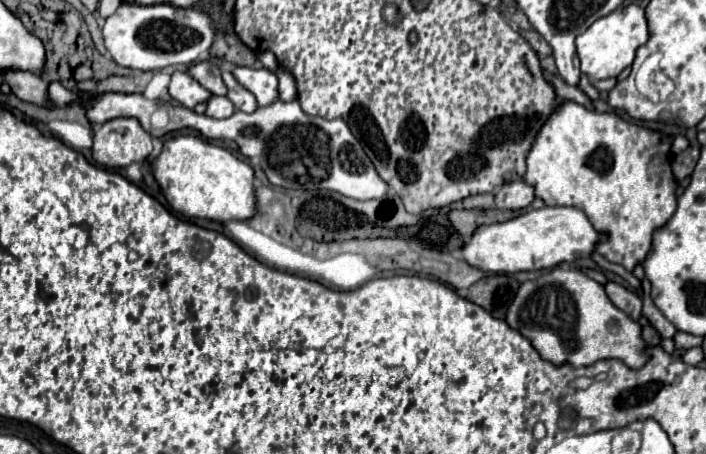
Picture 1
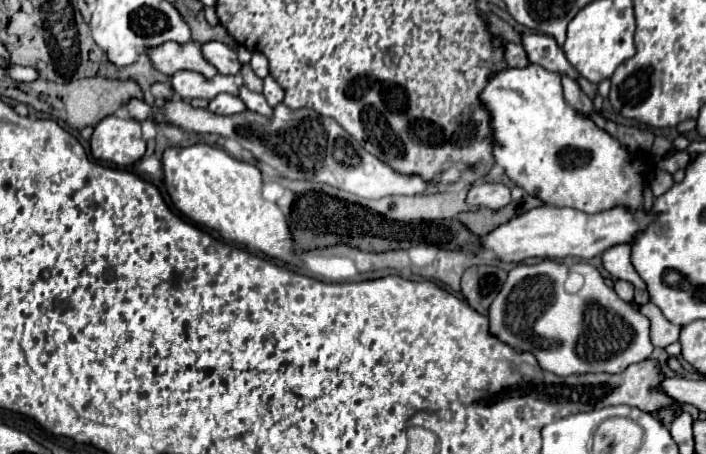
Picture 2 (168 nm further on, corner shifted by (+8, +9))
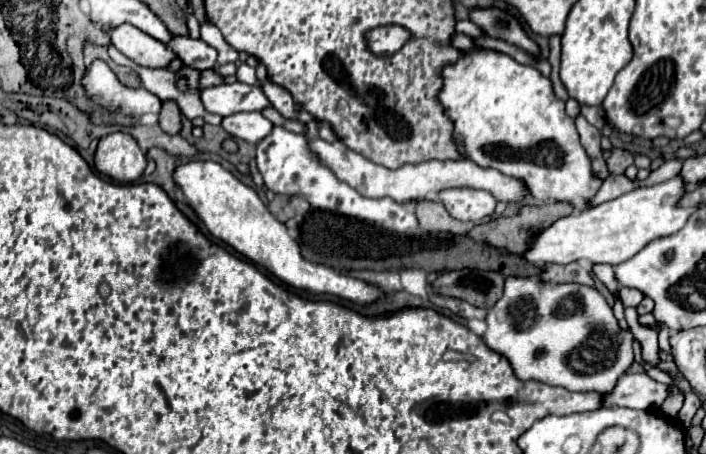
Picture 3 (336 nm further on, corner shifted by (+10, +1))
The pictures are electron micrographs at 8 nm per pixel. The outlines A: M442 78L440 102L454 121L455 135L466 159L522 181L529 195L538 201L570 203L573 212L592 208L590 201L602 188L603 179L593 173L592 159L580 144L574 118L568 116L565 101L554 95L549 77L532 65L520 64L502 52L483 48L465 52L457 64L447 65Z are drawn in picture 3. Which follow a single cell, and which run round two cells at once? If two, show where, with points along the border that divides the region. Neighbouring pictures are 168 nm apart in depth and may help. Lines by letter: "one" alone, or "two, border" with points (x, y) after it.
A: one

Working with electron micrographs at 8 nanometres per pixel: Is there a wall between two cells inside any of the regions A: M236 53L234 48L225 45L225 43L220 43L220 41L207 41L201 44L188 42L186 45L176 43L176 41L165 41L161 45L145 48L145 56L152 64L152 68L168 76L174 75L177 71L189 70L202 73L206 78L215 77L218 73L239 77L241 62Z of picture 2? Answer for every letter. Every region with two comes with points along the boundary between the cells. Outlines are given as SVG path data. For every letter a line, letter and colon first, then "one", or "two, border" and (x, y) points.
A: two, border (199, 44), (201, 54), (219, 72)

